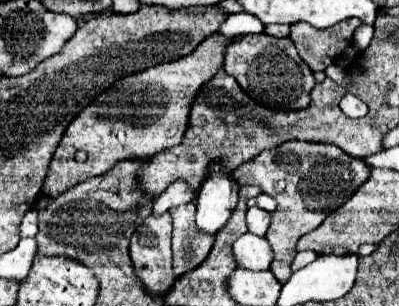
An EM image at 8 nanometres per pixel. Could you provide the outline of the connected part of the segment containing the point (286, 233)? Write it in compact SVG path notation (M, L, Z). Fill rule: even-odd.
M286 141L272 151L260 153L256 159L240 165L234 171L234 179L240 185L258 185L278 203L276 213L270 213L272 223L266 239L274 249L270 271L280 283L286 283L292 275L290 265L296 255L298 239L314 231L328 213L344 205L344 201L348 201L352 193L370 177L370 171L372 167L368 167L364 159L350 157L336 145L308 141Z

